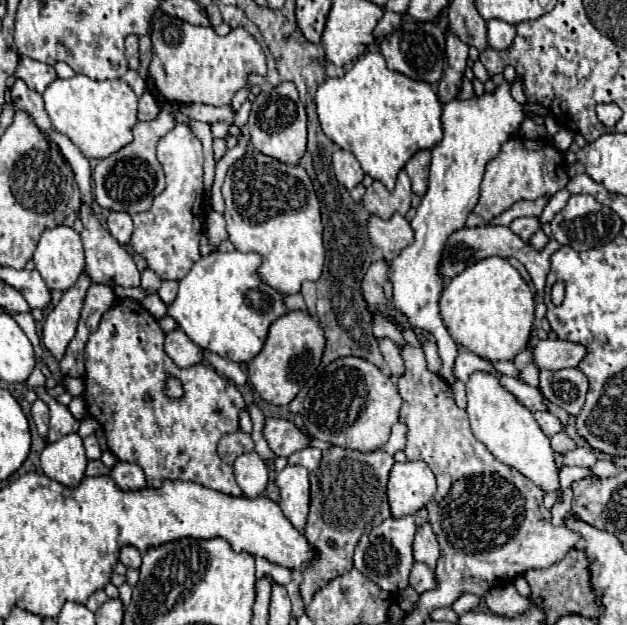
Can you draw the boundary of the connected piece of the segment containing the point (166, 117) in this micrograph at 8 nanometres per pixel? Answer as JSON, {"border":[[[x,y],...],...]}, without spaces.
{"border":[[[160,101],[160,113],[156,115],[156,119],[148,123],[136,123],[132,129],[134,141],[96,165],[96,169],[92,171],[94,195],[102,209],[126,211],[130,215],[150,209],[154,197],[164,189],[164,171],[156,159],[156,145],[174,127],[176,127],[176,119],[172,105],[168,101]]]}

